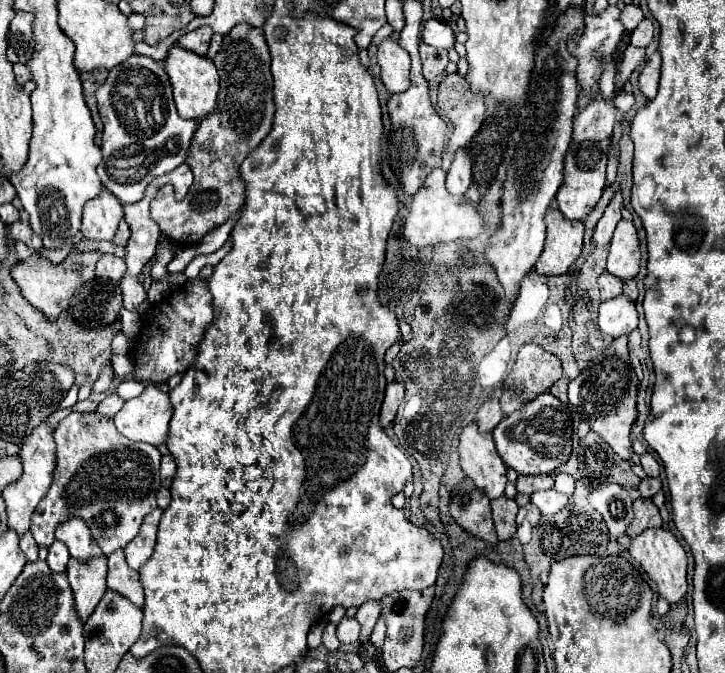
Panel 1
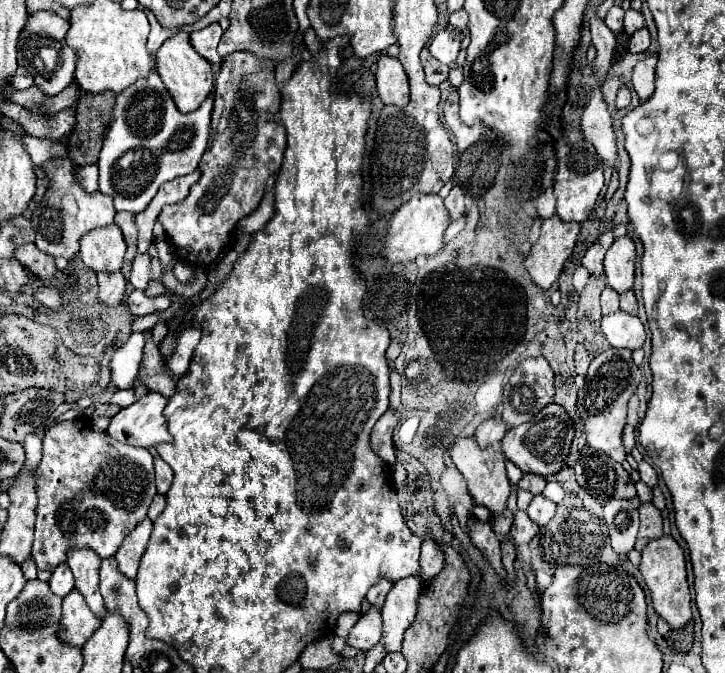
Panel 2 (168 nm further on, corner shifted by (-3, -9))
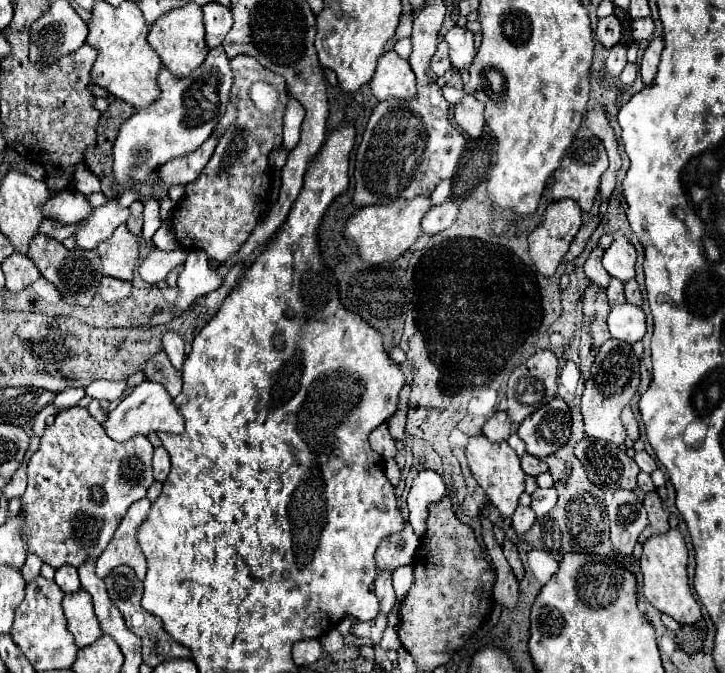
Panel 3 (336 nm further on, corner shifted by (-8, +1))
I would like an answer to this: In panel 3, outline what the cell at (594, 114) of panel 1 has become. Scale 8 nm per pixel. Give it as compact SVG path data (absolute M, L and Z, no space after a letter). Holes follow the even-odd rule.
M616 44L608 50L608 58L606 58L606 72L614 78L620 76L622 68L626 66L626 46L624 44Z

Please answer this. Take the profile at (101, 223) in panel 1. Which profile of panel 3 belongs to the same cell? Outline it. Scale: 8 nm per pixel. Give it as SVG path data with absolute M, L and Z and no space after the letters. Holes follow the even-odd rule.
M120 224L112 238L98 244L98 252L104 264L104 274L132 282L134 268L140 254L140 240L132 232L128 232L126 224Z

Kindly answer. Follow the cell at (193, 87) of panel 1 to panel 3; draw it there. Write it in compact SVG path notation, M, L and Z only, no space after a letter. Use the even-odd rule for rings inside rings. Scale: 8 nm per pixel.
M188 2L182 8L174 8L168 10L166 14L162 14L152 26L150 26L150 34L148 34L148 42L150 46L160 54L164 66L176 74L176 76L186 76L192 70L196 70L200 66L200 62L204 62L206 54L208 54L208 46L204 42L204 20L202 20L202 8Z

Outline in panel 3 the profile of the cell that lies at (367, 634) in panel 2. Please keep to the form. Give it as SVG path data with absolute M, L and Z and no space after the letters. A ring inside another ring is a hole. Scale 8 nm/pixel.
M378 570L374 580L374 594L380 600L380 614L390 614L390 610L396 604L396 596L392 590L392 572L390 570Z

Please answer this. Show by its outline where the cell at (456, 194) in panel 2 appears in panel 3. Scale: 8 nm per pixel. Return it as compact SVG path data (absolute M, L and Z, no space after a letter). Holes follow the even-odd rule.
M448 198L444 204L434 206L432 210L428 210L428 214L424 214L422 232L424 234L438 234L438 232L446 230L448 226L452 226L456 216L458 216L458 202Z

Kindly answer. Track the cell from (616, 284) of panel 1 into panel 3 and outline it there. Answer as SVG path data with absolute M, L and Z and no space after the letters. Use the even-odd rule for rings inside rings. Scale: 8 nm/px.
M616 278L610 280L608 288L606 288L606 294L608 294L608 300L610 300L610 306L616 306L616 304L624 304L626 298L624 298L624 284Z

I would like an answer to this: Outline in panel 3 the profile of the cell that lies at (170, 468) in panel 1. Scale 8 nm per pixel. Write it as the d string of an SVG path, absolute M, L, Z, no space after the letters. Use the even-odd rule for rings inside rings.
M162 446L154 448L152 466L154 466L154 478L156 478L158 482L164 482L164 478L166 478L168 472L170 472L170 456L168 456L168 452L166 452Z

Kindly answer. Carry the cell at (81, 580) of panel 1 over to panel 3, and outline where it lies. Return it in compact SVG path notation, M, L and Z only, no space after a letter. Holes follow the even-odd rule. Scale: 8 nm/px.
M84 590L76 594L64 596L64 616L68 622L68 630L74 636L74 642L78 648L86 648L94 644L104 632L100 630L100 622L92 610L92 600Z

